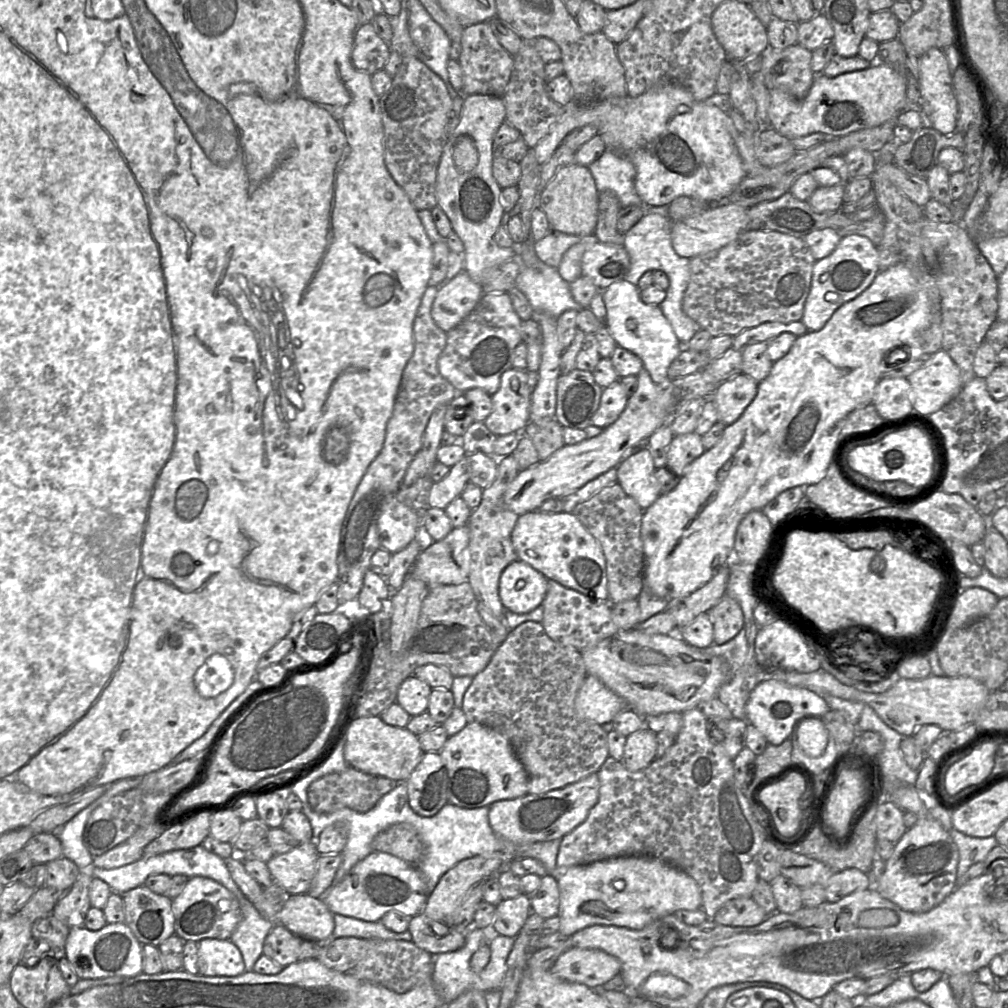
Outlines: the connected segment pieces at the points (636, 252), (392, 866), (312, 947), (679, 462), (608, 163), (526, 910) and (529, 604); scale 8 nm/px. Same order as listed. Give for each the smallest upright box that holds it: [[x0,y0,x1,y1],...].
[[623,212,701,346],[323,851,429,922],[263,923,324,966],[666,432,705,477],[588,149,644,208],[493,893,531,937],[498,560,548,614]]

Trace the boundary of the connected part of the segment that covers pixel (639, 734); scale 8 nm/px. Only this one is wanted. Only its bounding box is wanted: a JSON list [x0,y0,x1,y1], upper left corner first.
[622,727,656,771]

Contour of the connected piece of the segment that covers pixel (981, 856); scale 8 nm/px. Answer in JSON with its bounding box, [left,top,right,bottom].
[949,828,998,878]

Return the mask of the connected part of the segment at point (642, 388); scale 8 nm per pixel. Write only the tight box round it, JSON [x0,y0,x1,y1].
[504,368,675,516]

